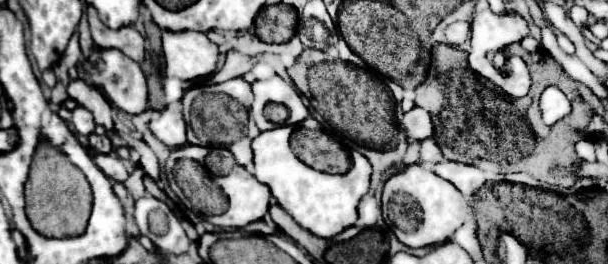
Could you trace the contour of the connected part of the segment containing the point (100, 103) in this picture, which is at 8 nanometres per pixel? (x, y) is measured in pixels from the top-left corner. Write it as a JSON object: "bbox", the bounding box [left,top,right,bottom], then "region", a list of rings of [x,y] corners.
{"bbox":[66,78,114,130],"region":[[[78,78],[78,80],[70,80],[66,92],[72,100],[76,100],[80,106],[84,106],[86,110],[90,110],[94,114],[96,124],[104,126],[106,130],[114,128],[112,108],[110,108],[108,100],[102,96],[102,92],[96,86],[90,86],[88,82]]]}

